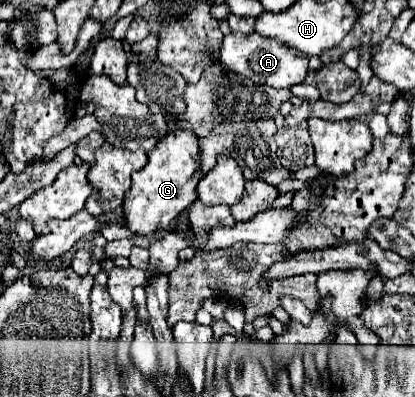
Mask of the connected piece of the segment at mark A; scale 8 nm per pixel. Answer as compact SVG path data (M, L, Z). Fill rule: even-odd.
M229 33L223 39L223 47L221 47L221 55L219 55L219 63L221 67L243 75L255 83L263 83L275 89L281 87L293 87L297 83L301 83L307 75L307 57L301 57L299 53L293 53L293 49L289 49L287 45L281 45L281 41L265 41L265 37L251 33Z

